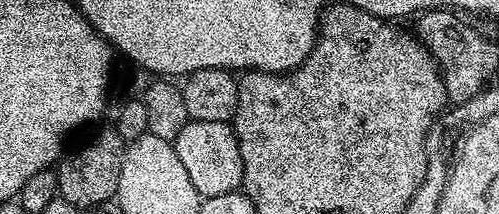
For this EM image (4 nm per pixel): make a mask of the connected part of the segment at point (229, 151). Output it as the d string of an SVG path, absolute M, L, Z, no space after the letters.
M189 120L172 144L176 155L180 155L180 163L184 163L184 171L188 171L188 179L192 179L192 187L196 187L199 198L228 195L242 189L244 163L231 122Z

